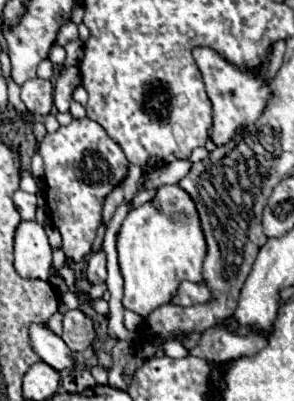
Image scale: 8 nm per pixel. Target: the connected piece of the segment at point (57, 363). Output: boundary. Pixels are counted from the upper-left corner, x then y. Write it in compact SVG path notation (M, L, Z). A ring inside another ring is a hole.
M40 322L30 324L30 344L34 352L40 356L40 360L50 364L52 368L66 370L74 366L72 350L46 324L40 324Z

